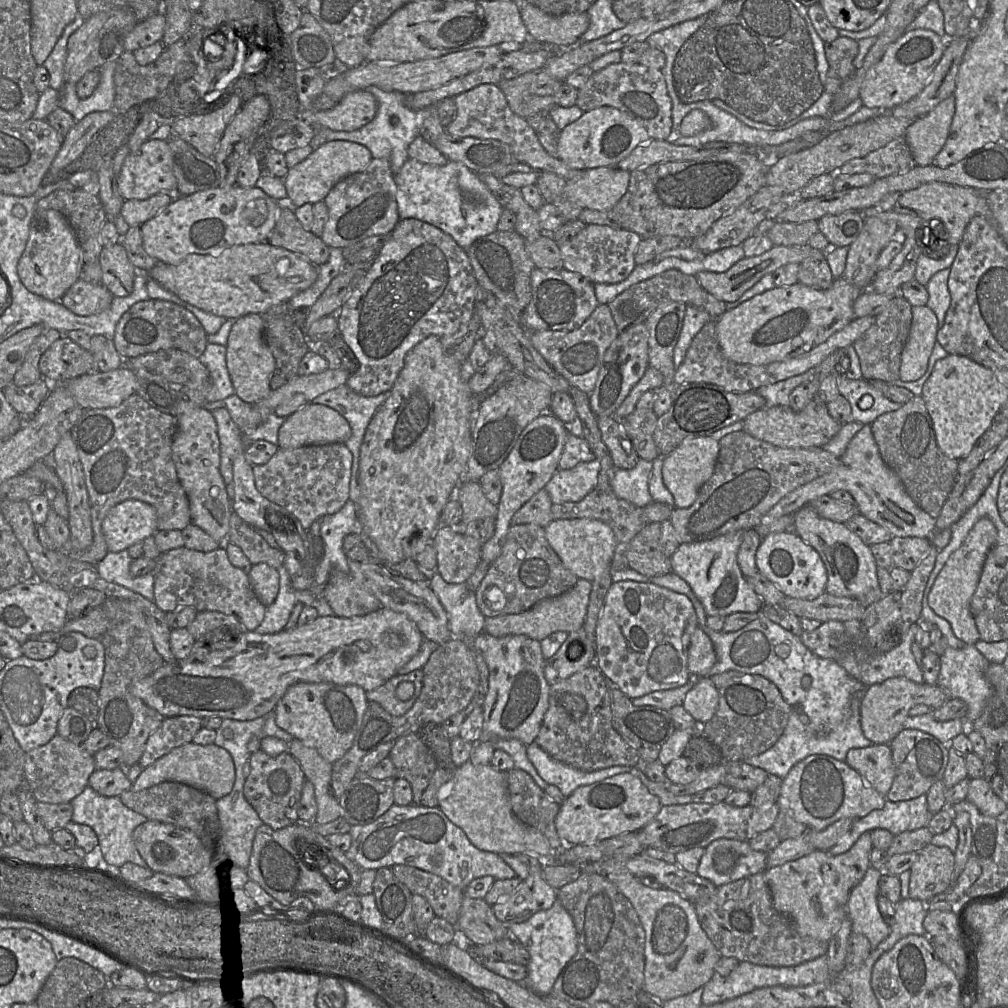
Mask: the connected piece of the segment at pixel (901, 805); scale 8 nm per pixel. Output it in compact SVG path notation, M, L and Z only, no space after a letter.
M926 795L899 802L886 800L882 809L873 810L865 817L855 819L850 831L828 852L833 856L843 854L850 850L863 833L875 829L885 829L897 836L906 831L928 827L932 817Z

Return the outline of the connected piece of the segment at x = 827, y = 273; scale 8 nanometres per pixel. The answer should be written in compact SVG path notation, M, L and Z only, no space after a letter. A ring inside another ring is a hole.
M817 250L799 264L798 282L814 289L825 290L835 278L826 261L826 252Z

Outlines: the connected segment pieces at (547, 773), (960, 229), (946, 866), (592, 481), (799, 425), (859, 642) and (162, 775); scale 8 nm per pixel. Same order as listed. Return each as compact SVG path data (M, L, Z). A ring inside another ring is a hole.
M535 741L527 745L527 757L540 777L547 784L558 787L565 797L580 786L590 785L620 773L636 773L636 768L630 766L612 766L592 772L578 770L551 758Z
M930 182L912 190L892 193L875 207L879 207L880 210L916 215L924 220L941 220L942 223L931 222L929 225L932 229L933 225L944 226L949 245L959 245L968 223L974 216L984 216L993 221L984 193L969 187L939 182Z
M933 844L925 846L918 852L918 859L910 868L909 897L928 904L936 895L946 892L951 887L954 872L955 855L947 847Z
M600 461L581 462L572 469L559 469L546 484L553 504L580 502L597 486Z
M836 350L825 358L819 366L811 368L816 370L813 379L814 396L806 407L800 411L795 411L790 406L762 408L743 420L743 430L755 438L779 447L822 448L839 432L842 424L829 414L827 403L818 394L819 384L826 376L835 372L836 363L843 355L845 355L845 350Z
M848 620L844 622L849 635L850 643L847 652L837 661L852 677L865 686L879 684L894 677L905 677L915 683L923 684L923 673L912 653L912 644L915 642L915 634L924 620L914 623L898 646L883 654L871 654L865 648L863 626L860 620Z
M192 742L174 748L144 768L130 790L138 792L162 782L177 782L209 794L216 801L228 795L233 786L234 763L230 754L214 744L201 746Z

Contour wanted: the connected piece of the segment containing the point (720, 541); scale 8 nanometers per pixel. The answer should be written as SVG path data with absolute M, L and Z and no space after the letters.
M735 532L701 542L681 543L671 557L672 571L689 584L707 616L727 617L734 612L760 612L764 606L737 561L742 536L743 532Z

